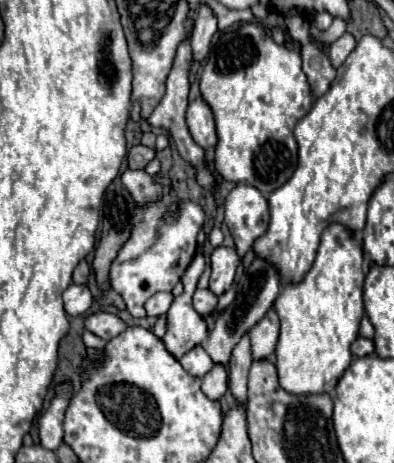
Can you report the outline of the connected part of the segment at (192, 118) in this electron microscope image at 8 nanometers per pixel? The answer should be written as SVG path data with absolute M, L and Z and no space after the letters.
M202 98L194 100L188 106L186 124L188 124L188 130L198 146L202 146L204 150L216 148L218 136L216 136L216 128L214 128L214 116Z

